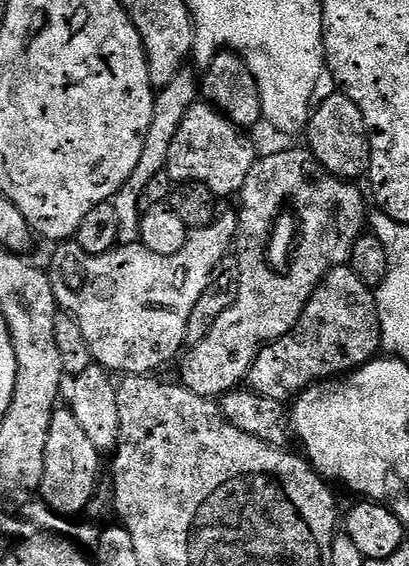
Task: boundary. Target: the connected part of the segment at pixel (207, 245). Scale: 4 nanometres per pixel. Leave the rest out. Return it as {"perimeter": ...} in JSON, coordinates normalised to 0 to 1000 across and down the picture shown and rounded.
{"perimeter":[[[545,373],[523,394],[462,412],[450,442],[440,449],[403,452],[372,449],[372,442],[350,438],[345,429],[289,435],[276,443],[235,449],[210,447],[188,428],[152,428],[132,445],[132,461],[117,466],[122,496],[132,507],[132,523],[154,553],[174,551],[200,583],[198,599],[213,601],[222,631],[271,661],[315,661],[355,664],[384,659],[457,606],[455,585],[460,562],[479,548],[479,534],[509,512],[526,486],[555,458],[560,442],[582,413],[587,382],[579,373]]]}

